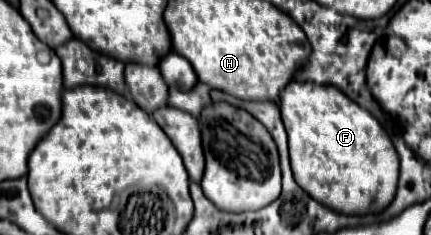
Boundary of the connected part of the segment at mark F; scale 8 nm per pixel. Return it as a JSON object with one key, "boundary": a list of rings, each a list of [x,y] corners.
{"boundary":[[[292,82],[282,90],[280,112],[288,132],[290,164],[296,184],[338,214],[382,212],[396,196],[398,154],[390,136],[370,112],[338,88]]]}

